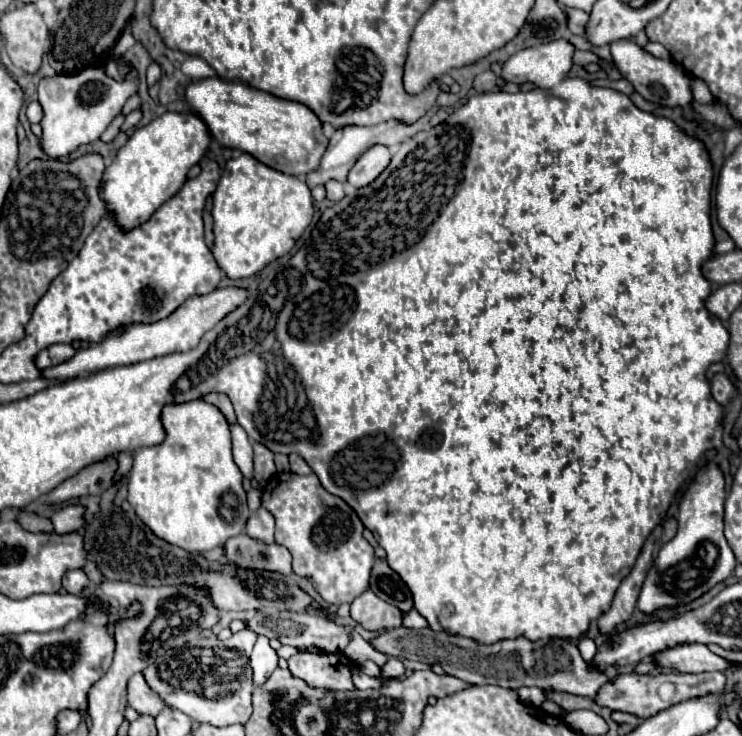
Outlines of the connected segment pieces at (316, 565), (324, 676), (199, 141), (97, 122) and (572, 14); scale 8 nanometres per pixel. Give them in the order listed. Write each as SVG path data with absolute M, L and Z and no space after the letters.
M274 474L264 488L262 506L276 520L276 542L286 546L292 554L292 570L298 576L310 578L324 602L340 606L368 590L376 554L362 534L364 524L342 498L322 488L316 474Z
M296 654L288 658L288 668L296 678L302 678L310 686L332 690L354 690L350 670L352 660L344 654Z
M166 112L160 118L152 120L148 126L134 130L130 140L118 150L112 164L104 170L102 184L100 184L100 198L102 202L106 202L106 210L112 214L114 222L122 230L132 230L144 224L160 204L164 204L168 198L172 198L182 188L182 184L186 182L186 172L194 164L198 164L198 160L208 150L208 144L210 144L208 128L194 112L186 112L186 114Z
M92 66L92 70L82 70L80 74L56 74L52 78L44 78L38 84L38 102L44 110L44 118L40 120L42 126L42 136L38 140L42 152L48 158L66 158L70 156L74 150L78 150L84 144L96 142L102 132L108 128L108 124L122 112L124 102L138 90L138 78L136 72L130 70L128 78L122 82L116 82L108 76L104 76L104 68L102 66Z
M564 8L566 16L568 16L568 30L572 34L584 36L584 28L588 22L588 14L584 10L576 10L576 8Z

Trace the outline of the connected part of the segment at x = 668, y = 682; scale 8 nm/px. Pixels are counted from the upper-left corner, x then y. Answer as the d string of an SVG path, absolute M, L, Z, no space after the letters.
M616 672L592 698L598 706L608 706L612 710L630 712L640 718L656 716L658 712L666 710L668 706L674 706L676 702L684 702L688 698L698 698L700 694L714 694L716 690L724 690L726 676L722 672L700 672L700 674L682 674L682 672L670 672L670 674L658 674L658 676L638 676L638 674L624 674Z

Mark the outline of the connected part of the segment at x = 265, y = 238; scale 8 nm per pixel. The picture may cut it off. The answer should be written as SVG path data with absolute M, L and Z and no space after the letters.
M250 154L228 160L214 192L214 246L212 254L232 280L258 274L266 264L288 254L312 222L310 188L296 176L264 166Z

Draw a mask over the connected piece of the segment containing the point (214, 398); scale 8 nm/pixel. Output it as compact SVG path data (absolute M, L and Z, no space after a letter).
M208 394L208 398L204 398L208 404L216 406L228 420L228 424L236 424L236 414L234 414L234 408L232 408L232 402L224 396L224 394Z

